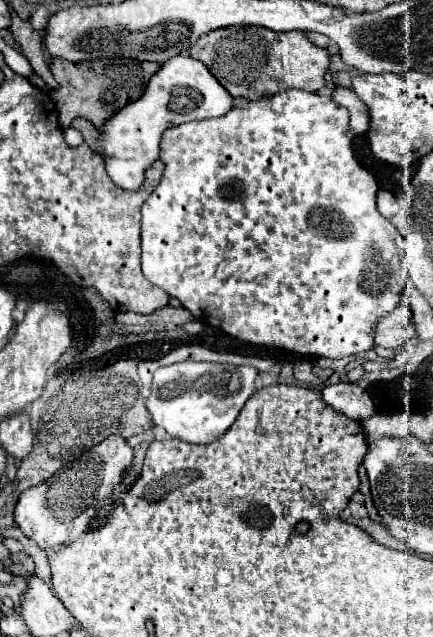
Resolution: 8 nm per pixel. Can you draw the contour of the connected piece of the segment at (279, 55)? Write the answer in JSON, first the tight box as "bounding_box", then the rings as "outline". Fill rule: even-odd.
{"bounding_box":[190,26,330,100],"outline":[[[228,26],[202,34],[190,46],[190,56],[206,64],[232,96],[246,100],[258,100],[292,88],[318,92],[326,84],[324,74],[330,66],[328,50],[312,44],[304,32],[272,32],[260,26]]]}

